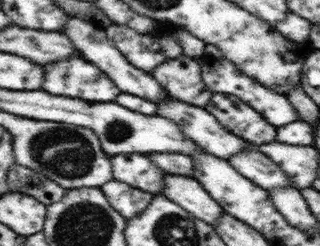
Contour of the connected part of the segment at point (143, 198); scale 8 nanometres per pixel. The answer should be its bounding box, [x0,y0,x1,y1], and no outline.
[99,179,155,220]

